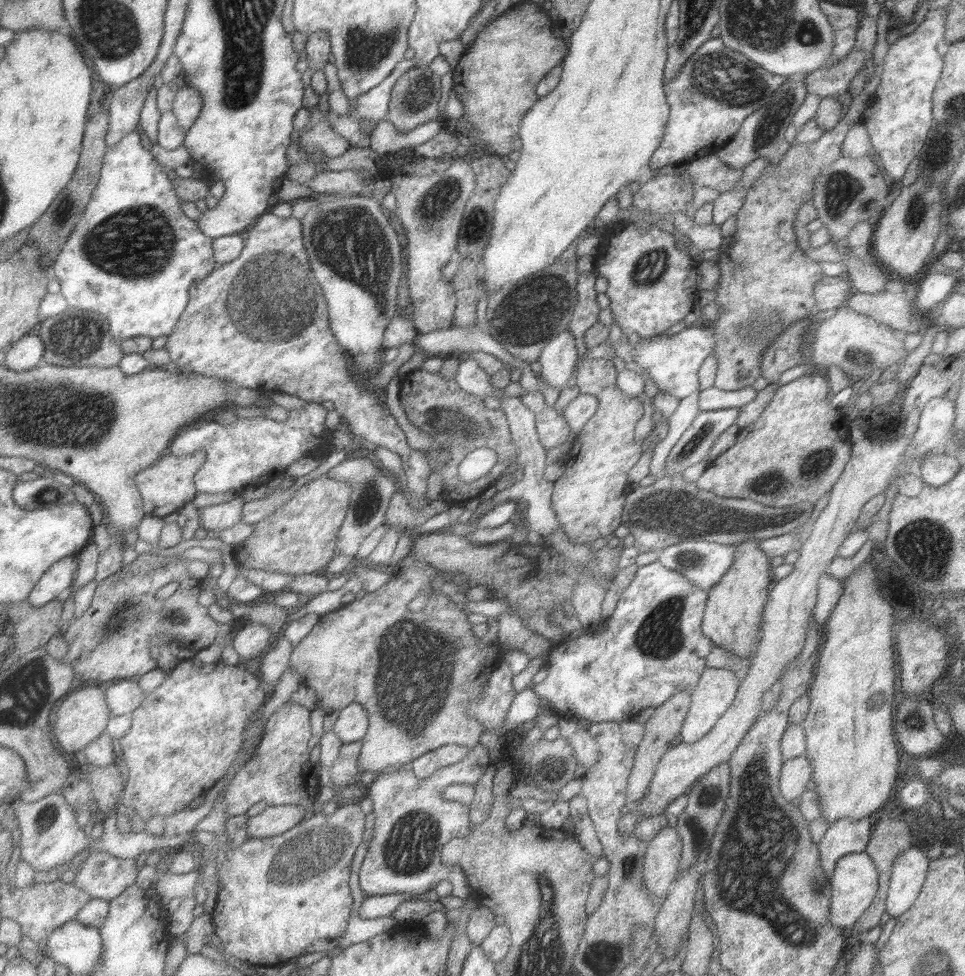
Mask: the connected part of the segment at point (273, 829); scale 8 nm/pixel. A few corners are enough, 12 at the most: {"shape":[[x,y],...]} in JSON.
{"shape":[[273,806],[247,822],[249,840],[281,836],[307,820],[307,810]]}

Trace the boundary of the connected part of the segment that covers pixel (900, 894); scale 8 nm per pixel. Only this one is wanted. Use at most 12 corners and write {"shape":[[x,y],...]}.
{"shape":[[909,848],[893,860],[885,910],[897,920],[927,880],[927,854]]}

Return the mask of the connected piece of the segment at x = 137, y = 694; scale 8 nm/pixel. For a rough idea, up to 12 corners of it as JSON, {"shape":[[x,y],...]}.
{"shape":[[133,680],[107,686],[115,716],[133,712],[147,698]]}

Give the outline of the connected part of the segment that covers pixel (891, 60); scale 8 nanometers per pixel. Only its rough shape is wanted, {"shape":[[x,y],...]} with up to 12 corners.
{"shape":[[947,10],[889,46],[863,112],[895,184],[933,126]]}

